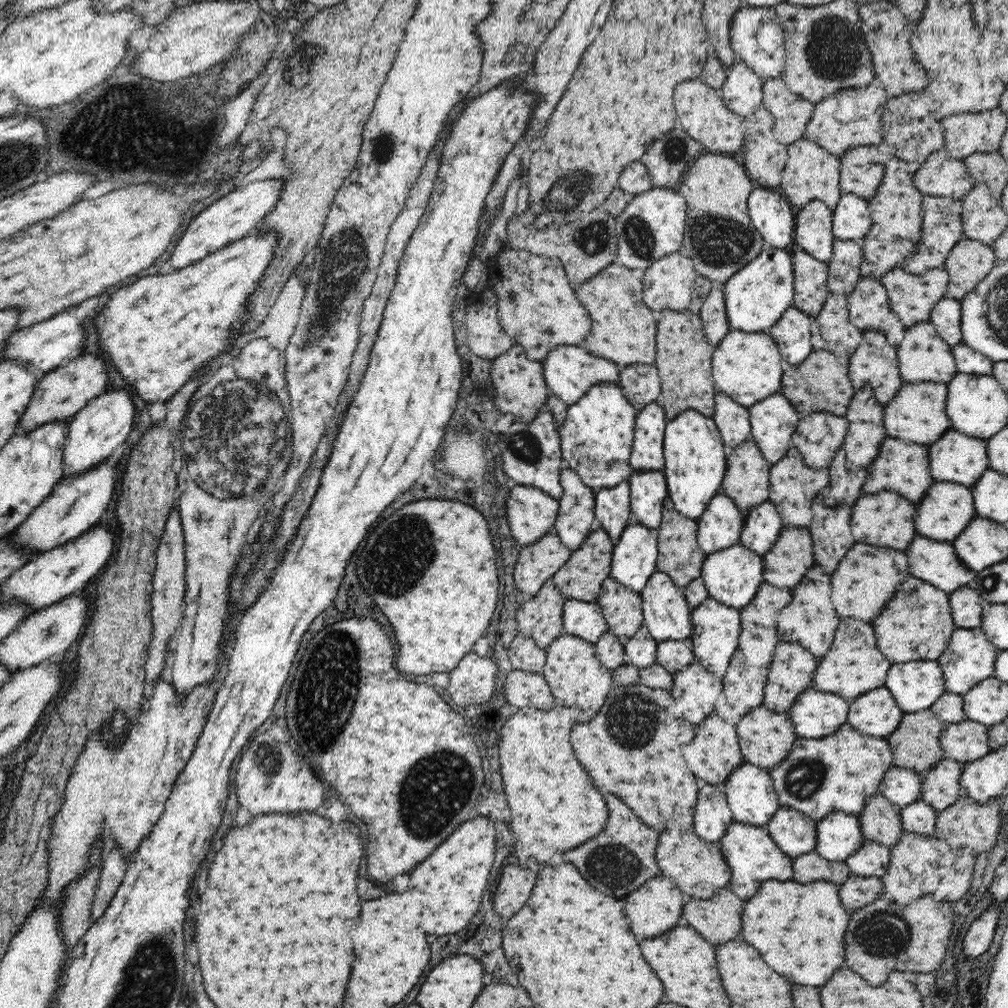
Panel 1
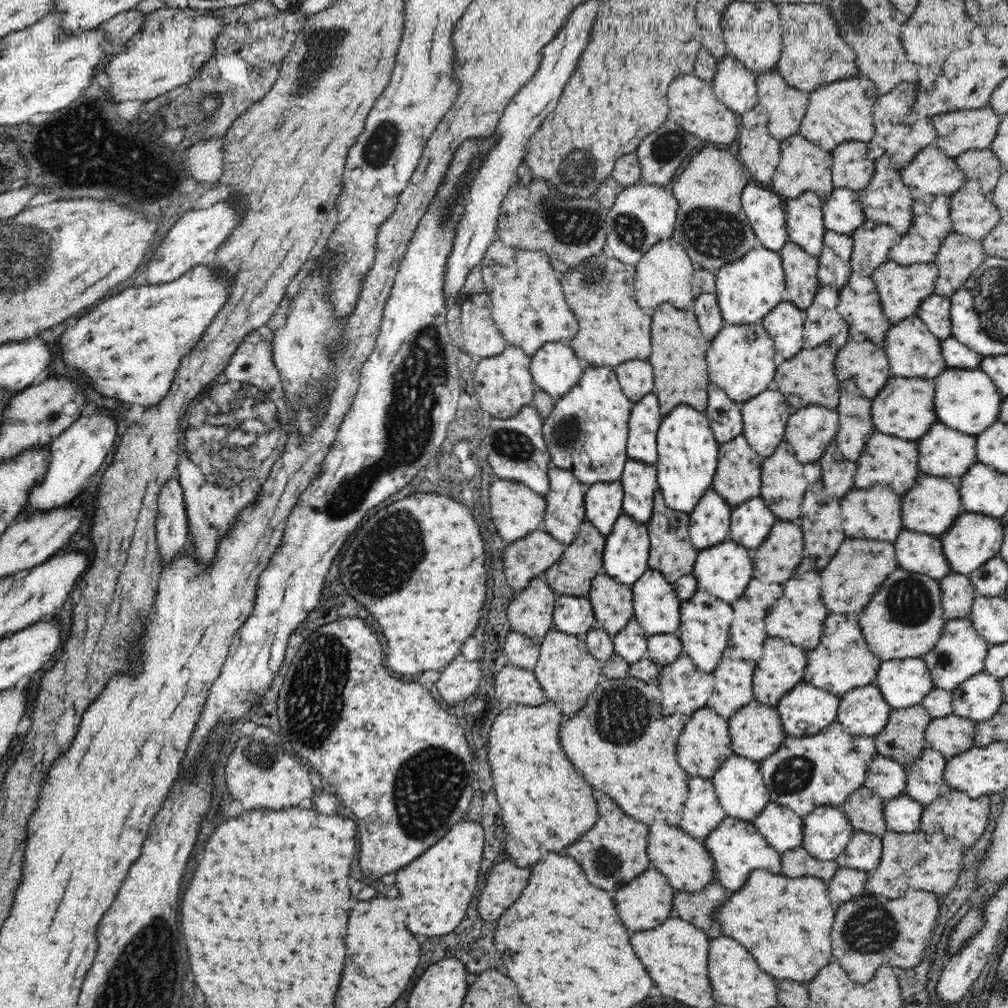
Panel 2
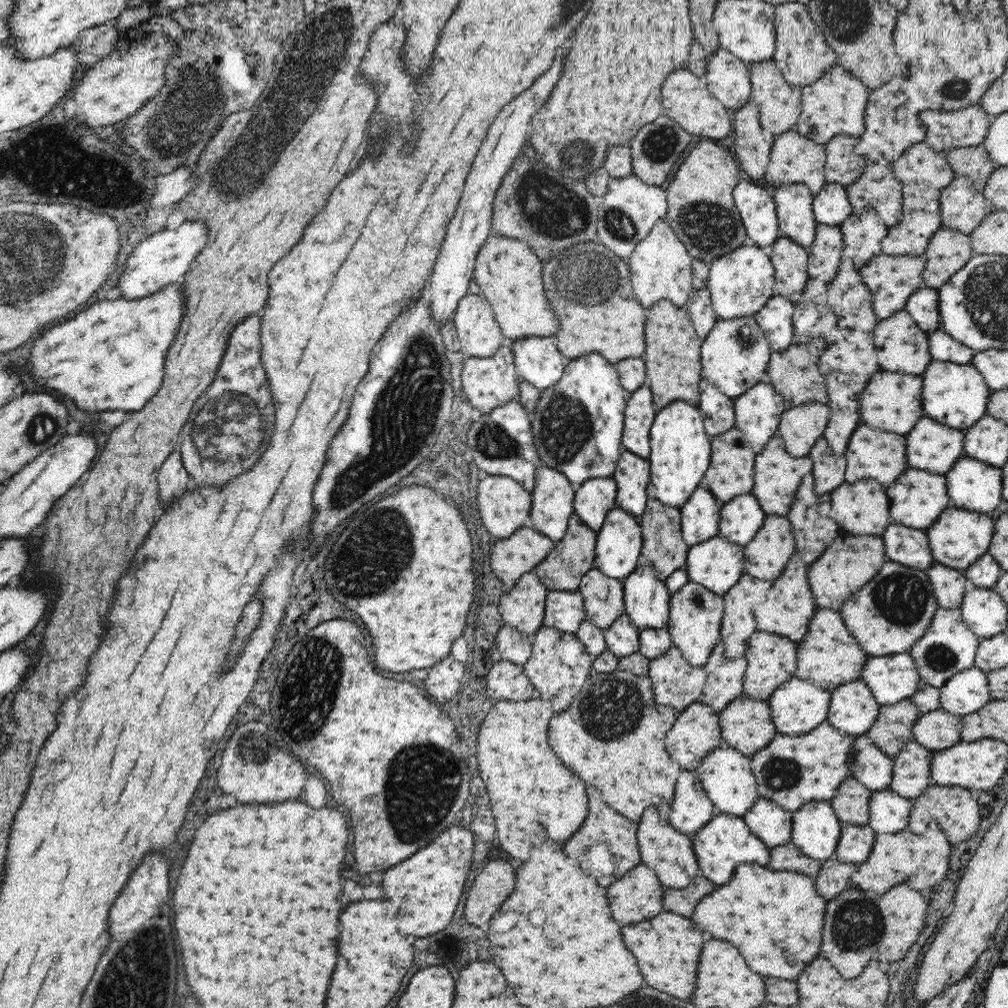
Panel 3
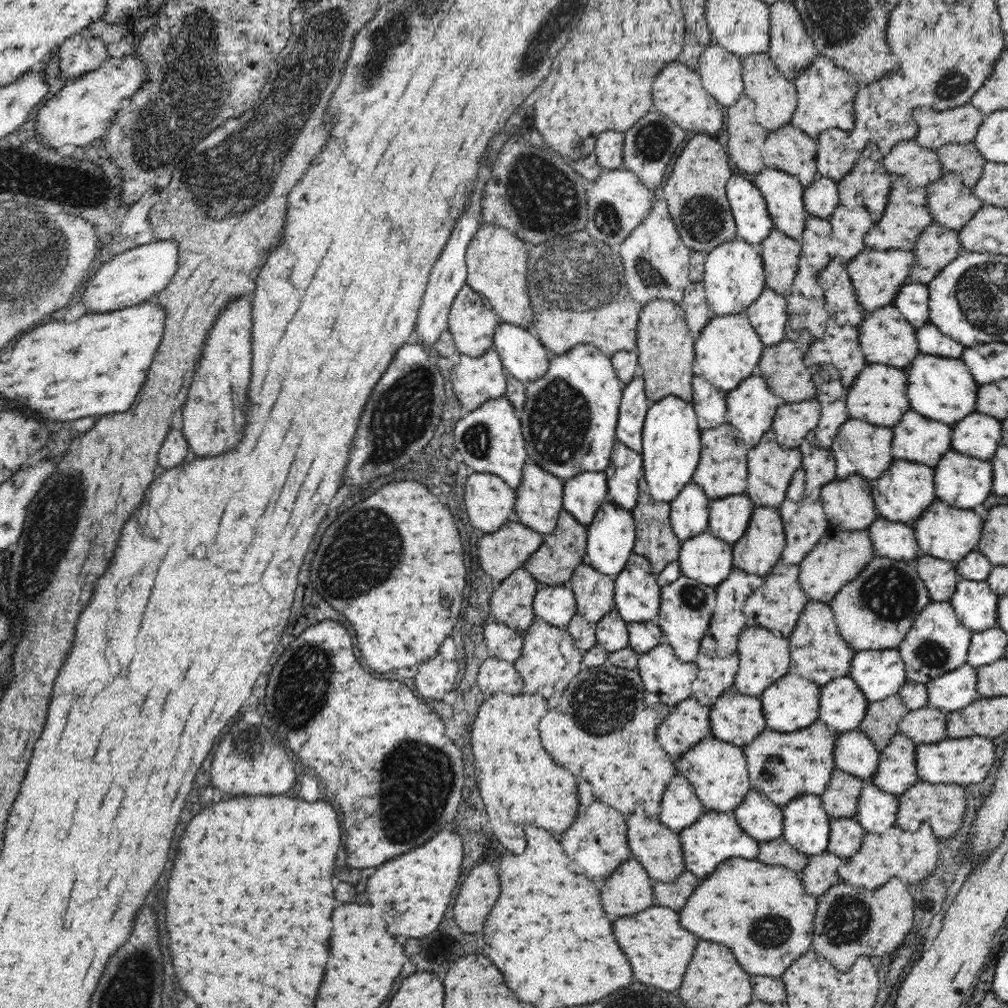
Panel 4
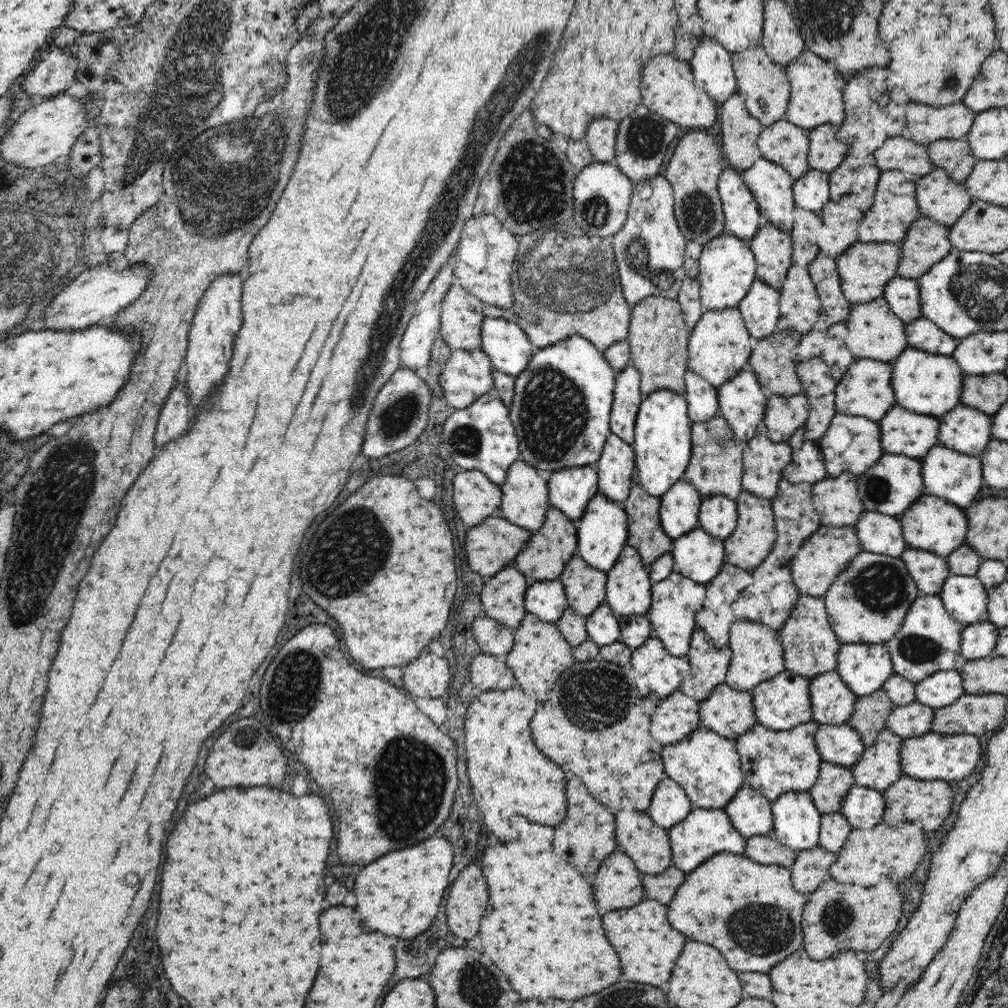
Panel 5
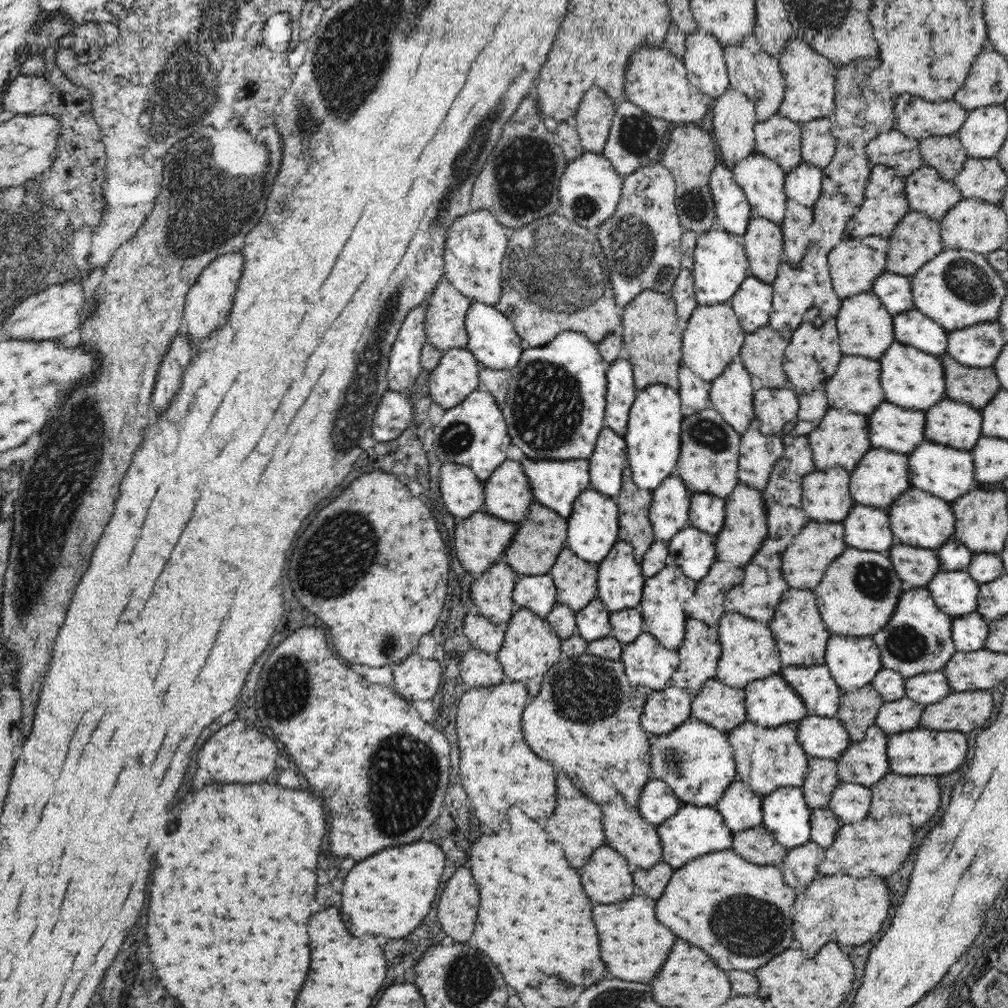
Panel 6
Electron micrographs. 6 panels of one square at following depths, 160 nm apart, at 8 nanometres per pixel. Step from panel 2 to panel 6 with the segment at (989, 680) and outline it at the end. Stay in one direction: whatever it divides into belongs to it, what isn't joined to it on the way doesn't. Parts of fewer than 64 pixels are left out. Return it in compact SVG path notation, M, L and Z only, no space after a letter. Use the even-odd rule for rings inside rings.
M944 671L906 678L905 684L907 698L924 706L938 704L954 692Z

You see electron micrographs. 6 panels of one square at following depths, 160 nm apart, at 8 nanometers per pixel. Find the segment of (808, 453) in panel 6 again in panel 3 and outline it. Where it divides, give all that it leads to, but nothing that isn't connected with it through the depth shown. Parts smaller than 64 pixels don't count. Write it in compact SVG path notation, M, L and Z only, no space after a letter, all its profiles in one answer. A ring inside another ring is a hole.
M826 439L816 441L809 457L813 460L813 471L804 476L802 484L815 489L813 493L830 494L845 482L846 457L836 456Z

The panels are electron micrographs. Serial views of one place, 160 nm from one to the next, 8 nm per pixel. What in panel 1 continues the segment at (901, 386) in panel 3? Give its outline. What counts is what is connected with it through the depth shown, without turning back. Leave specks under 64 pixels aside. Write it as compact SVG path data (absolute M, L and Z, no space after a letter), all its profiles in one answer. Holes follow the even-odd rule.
M905 382L896 393L894 399L884 408L884 424L887 436L900 438L906 442L932 446L948 430L952 430L952 423L946 410L948 387L944 383Z

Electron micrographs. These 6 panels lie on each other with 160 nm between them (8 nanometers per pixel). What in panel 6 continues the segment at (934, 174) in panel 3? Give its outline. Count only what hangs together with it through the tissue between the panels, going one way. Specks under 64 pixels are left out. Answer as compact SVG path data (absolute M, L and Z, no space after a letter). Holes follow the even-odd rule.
M899 130L881 132L866 148L870 163L896 170L896 175L908 177L925 165L920 155L919 141Z

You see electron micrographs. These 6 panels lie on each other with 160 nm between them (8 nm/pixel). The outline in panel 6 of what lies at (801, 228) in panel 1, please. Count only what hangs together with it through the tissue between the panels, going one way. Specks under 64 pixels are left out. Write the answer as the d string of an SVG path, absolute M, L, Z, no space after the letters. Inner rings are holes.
M756 152L750 154L746 160L742 160L740 164L730 166L730 170L734 174L736 183L744 190L748 202L752 206L752 214L782 226L786 218L788 199L785 190L787 174L784 173L784 169L766 155Z

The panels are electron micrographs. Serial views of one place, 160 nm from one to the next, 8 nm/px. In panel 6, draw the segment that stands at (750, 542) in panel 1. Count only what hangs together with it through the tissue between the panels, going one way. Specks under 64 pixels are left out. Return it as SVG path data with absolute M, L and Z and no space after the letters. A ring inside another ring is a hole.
M693 493L689 517L691 526L716 536L724 526L726 500L708 493Z

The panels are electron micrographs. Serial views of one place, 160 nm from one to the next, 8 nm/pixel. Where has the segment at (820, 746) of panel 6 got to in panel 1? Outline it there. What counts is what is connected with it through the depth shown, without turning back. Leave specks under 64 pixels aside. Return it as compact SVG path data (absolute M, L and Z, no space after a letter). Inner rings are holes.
M894 767L885 772L879 792L898 808L921 800L922 779L912 769Z

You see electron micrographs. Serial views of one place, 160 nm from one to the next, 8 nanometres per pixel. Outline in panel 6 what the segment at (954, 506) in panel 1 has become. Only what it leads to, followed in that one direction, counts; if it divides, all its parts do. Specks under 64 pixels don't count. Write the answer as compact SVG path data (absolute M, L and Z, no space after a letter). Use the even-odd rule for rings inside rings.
M872 448L851 472L849 489L856 504L880 507L885 511L895 504L908 489L913 488L909 469L909 455L888 452L883 448Z

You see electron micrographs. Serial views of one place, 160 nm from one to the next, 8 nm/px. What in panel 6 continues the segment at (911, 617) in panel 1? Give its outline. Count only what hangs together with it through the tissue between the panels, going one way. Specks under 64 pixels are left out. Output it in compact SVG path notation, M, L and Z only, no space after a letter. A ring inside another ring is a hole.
M848 546L827 568L821 583L813 591L818 600L821 617L832 634L873 638L888 626L900 595L906 588L887 553Z

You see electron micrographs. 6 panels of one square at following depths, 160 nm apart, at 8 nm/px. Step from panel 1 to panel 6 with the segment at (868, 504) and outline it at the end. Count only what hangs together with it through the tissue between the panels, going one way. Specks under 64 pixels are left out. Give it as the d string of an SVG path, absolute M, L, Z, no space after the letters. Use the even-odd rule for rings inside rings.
M836 467L804 477L802 502L812 521L844 522L856 504L850 494L850 475L845 468Z

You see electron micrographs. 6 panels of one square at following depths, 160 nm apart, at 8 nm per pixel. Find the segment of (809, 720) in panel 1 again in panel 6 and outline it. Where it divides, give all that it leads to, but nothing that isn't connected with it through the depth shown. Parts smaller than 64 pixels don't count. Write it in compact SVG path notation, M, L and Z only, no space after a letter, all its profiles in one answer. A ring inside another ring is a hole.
M782 674L747 684L745 705L747 720L766 728L798 724L808 716L804 701Z

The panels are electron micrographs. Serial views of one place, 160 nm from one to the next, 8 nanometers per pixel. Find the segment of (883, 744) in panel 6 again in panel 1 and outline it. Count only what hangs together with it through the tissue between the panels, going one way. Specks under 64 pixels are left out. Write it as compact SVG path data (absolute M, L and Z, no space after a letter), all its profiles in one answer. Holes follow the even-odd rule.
M940 760L934 769L921 774L921 800L936 811L944 810L962 796L965 790L960 779L964 764L956 760Z

